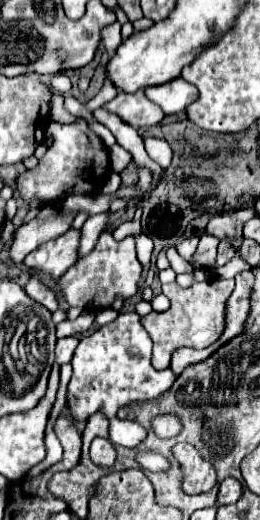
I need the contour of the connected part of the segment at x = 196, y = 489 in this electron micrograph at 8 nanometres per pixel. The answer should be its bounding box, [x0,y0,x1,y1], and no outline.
[173,443,215,495]

